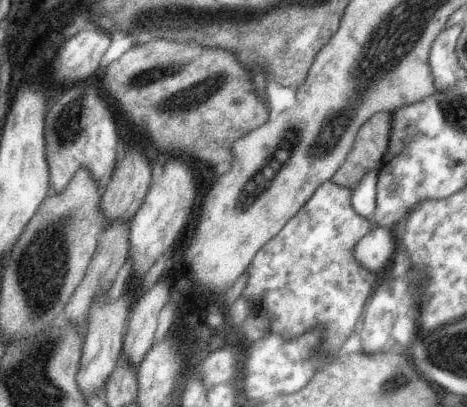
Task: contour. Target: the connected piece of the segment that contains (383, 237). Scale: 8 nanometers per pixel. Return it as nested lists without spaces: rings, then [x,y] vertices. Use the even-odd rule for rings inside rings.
[[[375,225],[369,235],[354,248],[354,258],[358,260],[358,264],[362,268],[378,272],[380,266],[374,264],[378,264],[380,258],[390,260],[394,250],[398,248],[397,240],[392,234],[395,234],[392,230]],[[372,258],[376,258],[376,262],[372,262]]]

